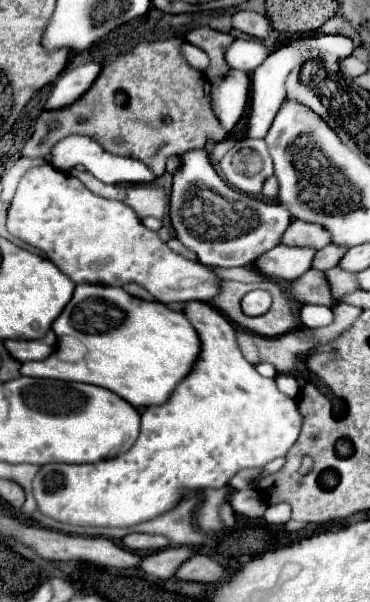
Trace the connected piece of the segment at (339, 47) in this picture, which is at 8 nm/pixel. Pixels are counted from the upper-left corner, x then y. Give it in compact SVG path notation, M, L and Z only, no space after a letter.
M347 36L299 38L299 40L289 42L287 46L281 46L273 54L269 54L265 58L265 62L255 68L253 78L251 78L253 90L251 90L251 118L249 118L249 130L247 130L249 138L263 138L267 134L267 130L269 130L275 114L279 112L281 104L285 102L285 78L297 66L297 62L301 60L301 56L307 54L307 52L331 52L337 58L347 58L353 52L353 42Z

